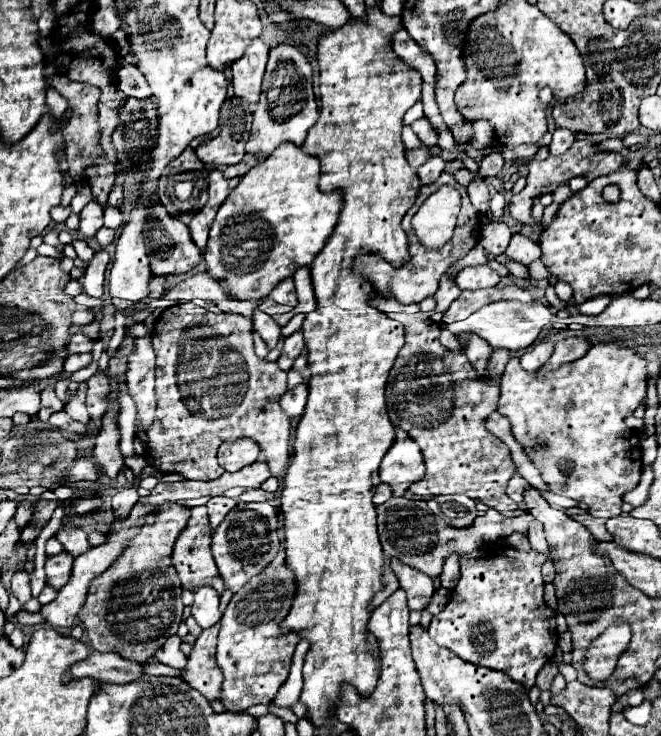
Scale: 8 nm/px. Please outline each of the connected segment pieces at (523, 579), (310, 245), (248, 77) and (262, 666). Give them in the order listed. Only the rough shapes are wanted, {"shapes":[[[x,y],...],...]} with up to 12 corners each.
{"shapes":[[[459,556],[429,636],[531,690],[557,648],[547,556]],[[283,142],[221,204],[203,252],[259,302],[331,236],[339,192]],[[261,38],[233,64],[235,98],[255,104],[269,48]],[[281,546],[233,594],[217,664],[229,712],[271,704],[299,634]]]}

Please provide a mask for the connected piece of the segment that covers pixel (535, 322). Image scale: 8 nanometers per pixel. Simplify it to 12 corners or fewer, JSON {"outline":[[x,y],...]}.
{"outline":[[493,302],[455,324],[493,348],[523,350],[555,320],[543,302]]}

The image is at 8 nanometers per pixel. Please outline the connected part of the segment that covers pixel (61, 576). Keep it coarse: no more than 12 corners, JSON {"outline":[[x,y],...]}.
{"outline":[[69,552],[47,558],[47,584],[59,590],[73,568]]}

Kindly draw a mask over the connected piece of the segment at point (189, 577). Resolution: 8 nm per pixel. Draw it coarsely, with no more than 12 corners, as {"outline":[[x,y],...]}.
{"outline":[[205,506],[193,508],[171,560],[181,586],[225,592]]}

